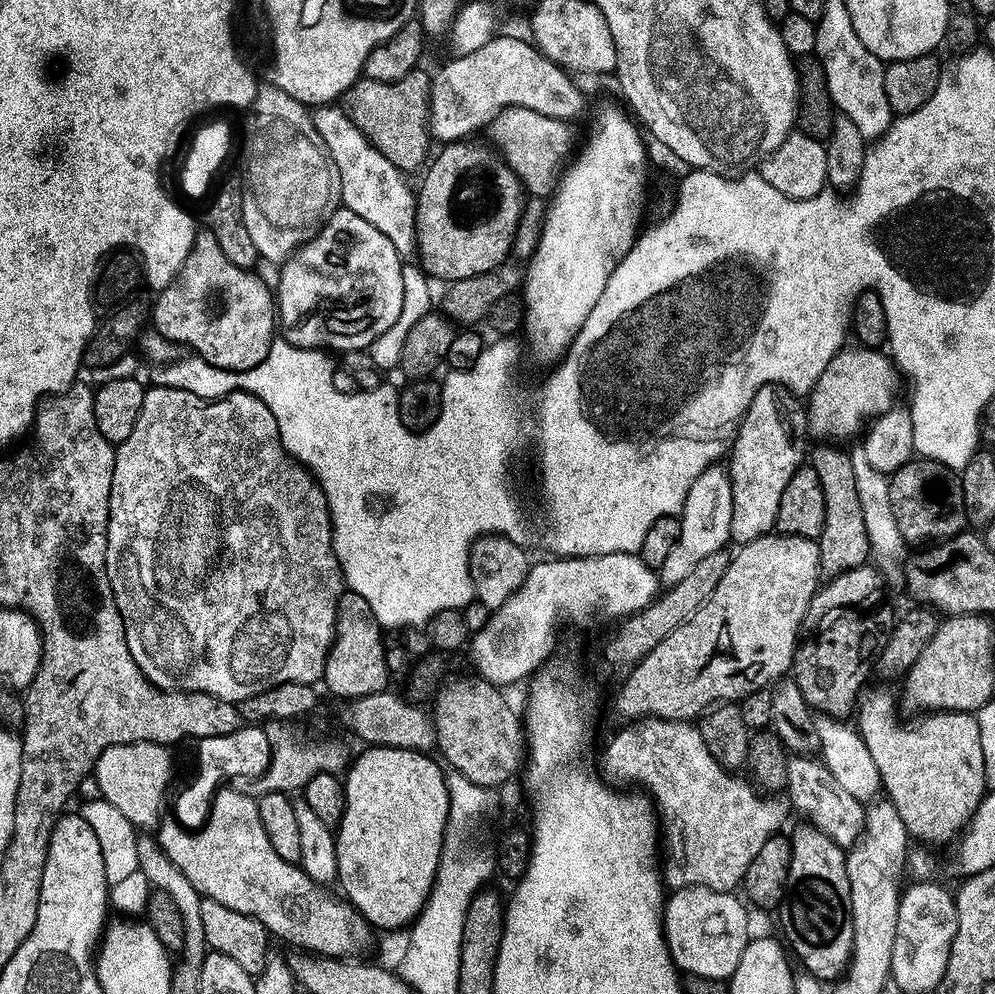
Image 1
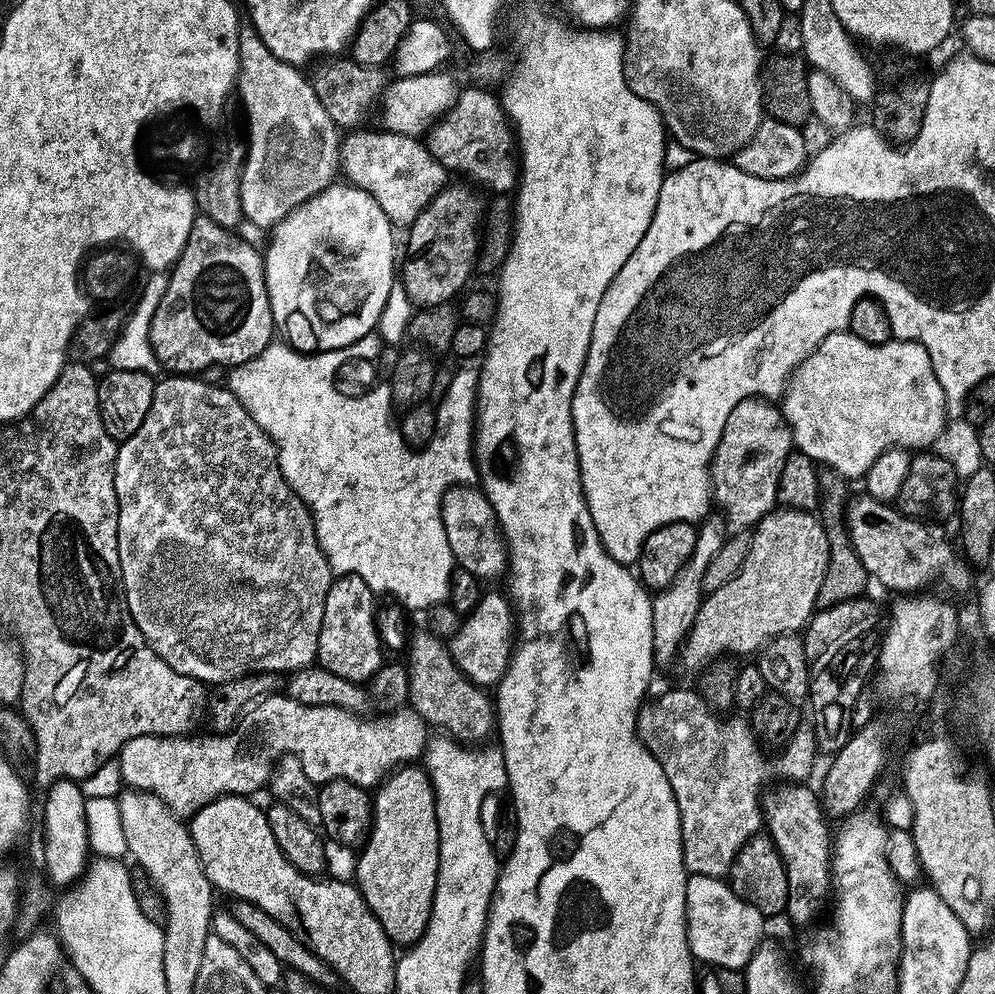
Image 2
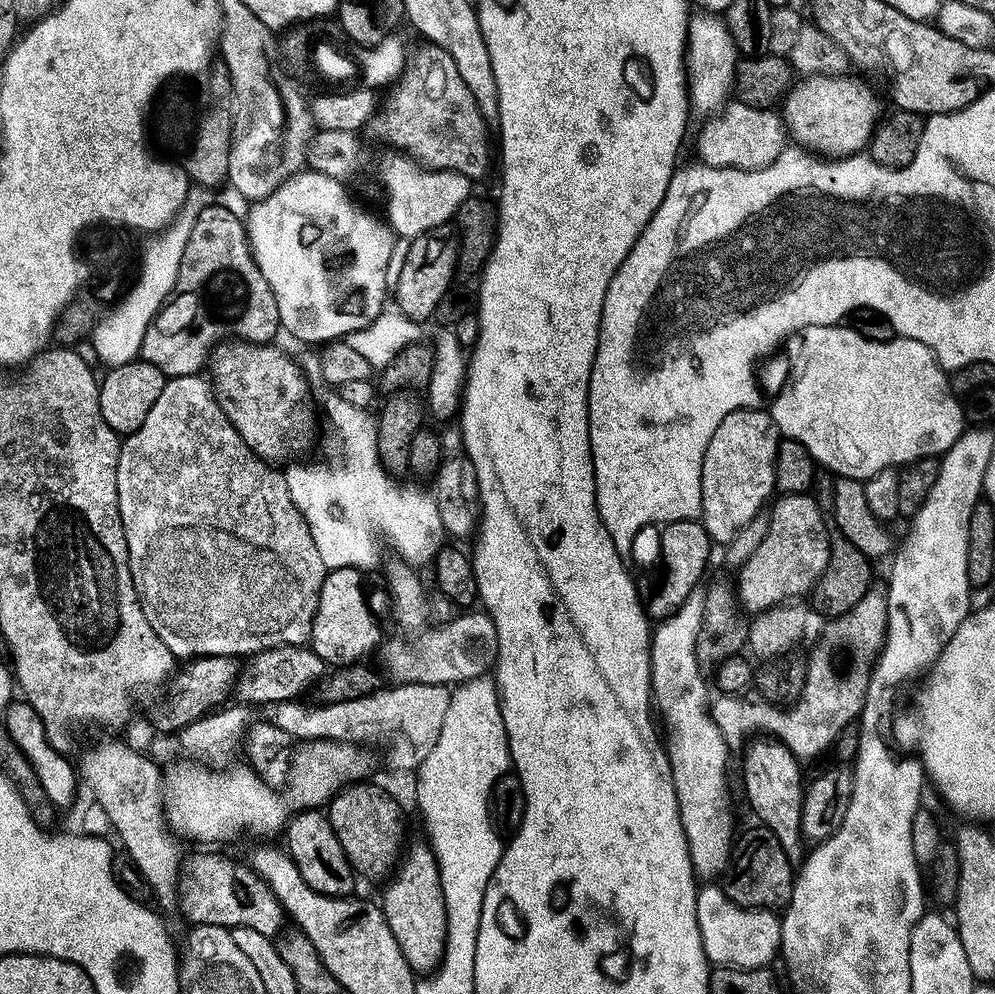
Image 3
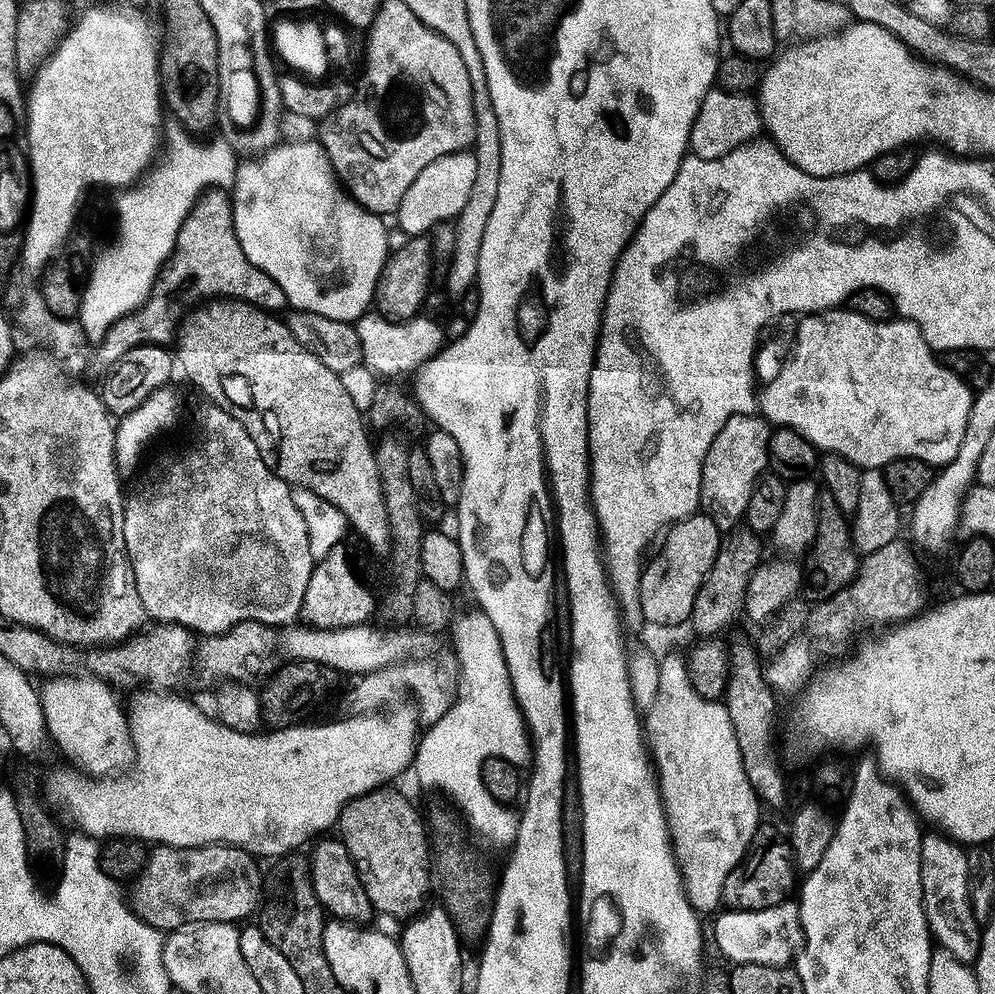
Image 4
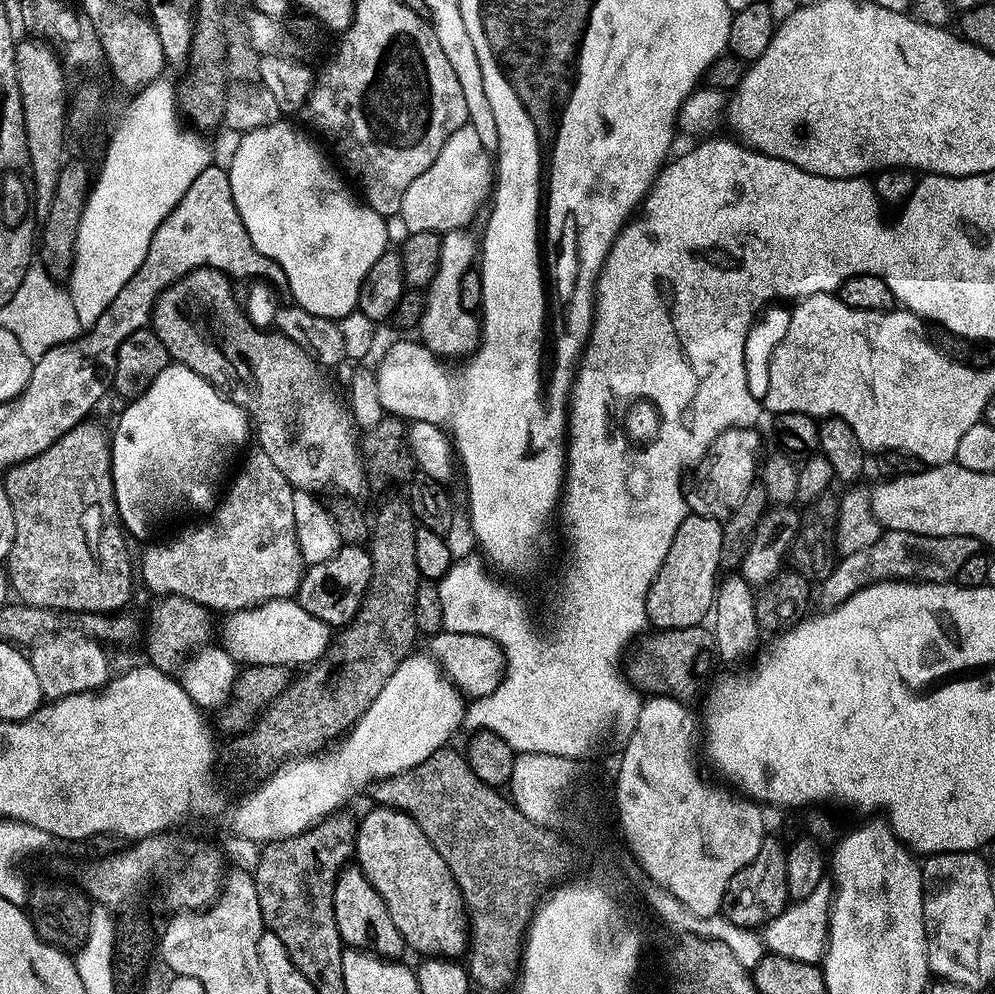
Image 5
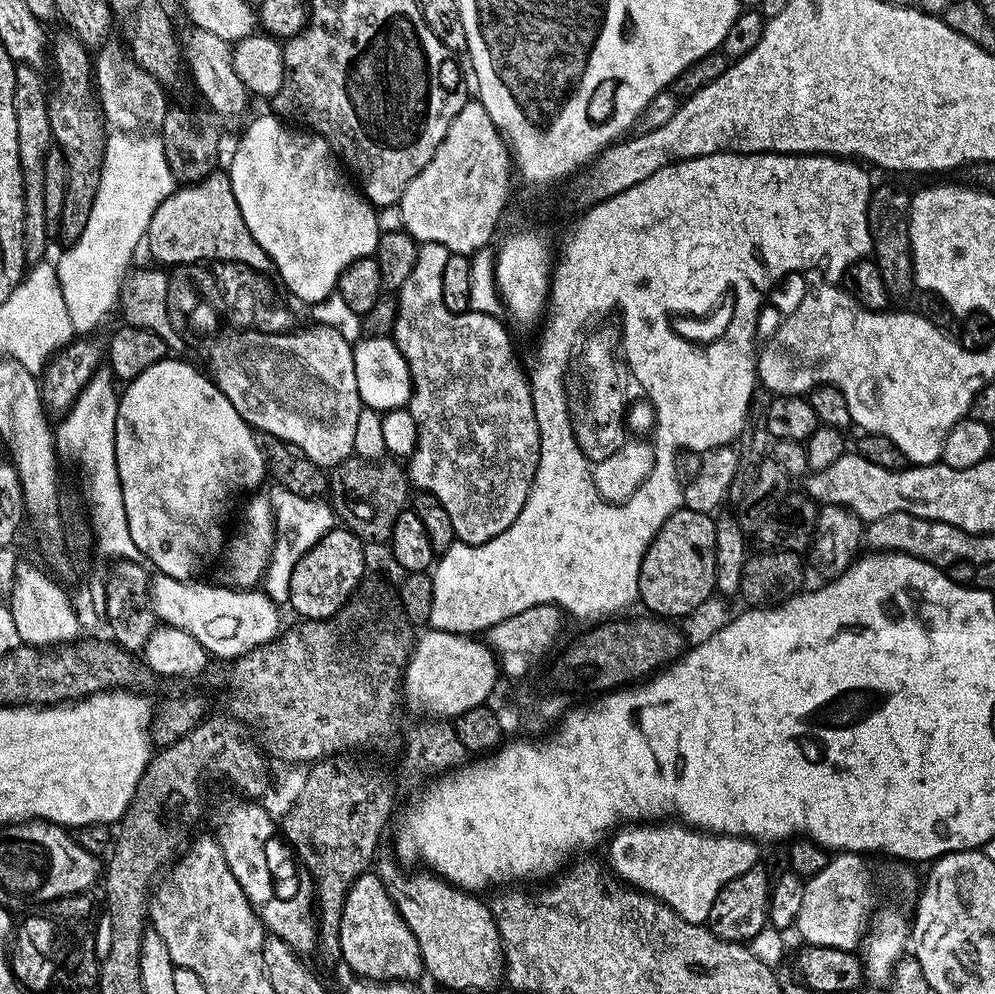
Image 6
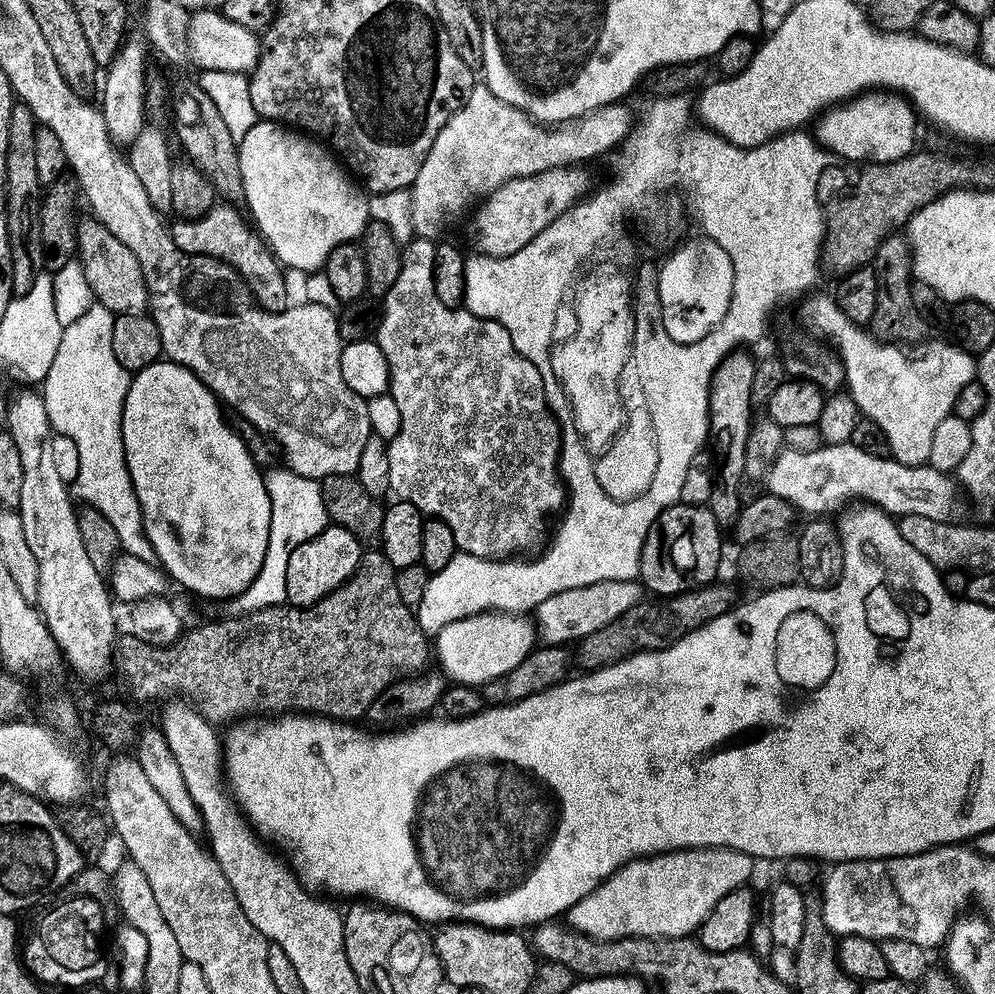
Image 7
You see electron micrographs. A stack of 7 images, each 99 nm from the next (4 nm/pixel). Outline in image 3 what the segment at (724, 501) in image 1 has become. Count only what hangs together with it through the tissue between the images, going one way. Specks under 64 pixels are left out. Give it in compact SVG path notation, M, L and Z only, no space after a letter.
M697 586L675 613L661 619L650 636L652 699L668 723L666 747L680 803L682 830L688 839L692 869L697 877L725 871L734 852L732 812L728 809L728 743L712 721L709 686L698 670L695 639L703 626L705 589Z

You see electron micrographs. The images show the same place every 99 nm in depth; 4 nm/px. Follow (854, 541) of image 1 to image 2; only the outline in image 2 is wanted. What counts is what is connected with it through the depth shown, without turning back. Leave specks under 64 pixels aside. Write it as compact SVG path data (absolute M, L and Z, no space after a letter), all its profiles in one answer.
M827 466L817 467L816 473L818 474L818 490L820 491L818 515L826 530L826 542L830 542L830 558L826 566L826 578L822 578L822 590L818 590L818 598L816 599L817 609L822 609L834 606L838 602L863 597L865 595L864 587L870 584L870 577L866 566L862 566L862 558L858 558L858 554L850 542L848 527L844 524L844 510L848 507L850 499L849 481Z

